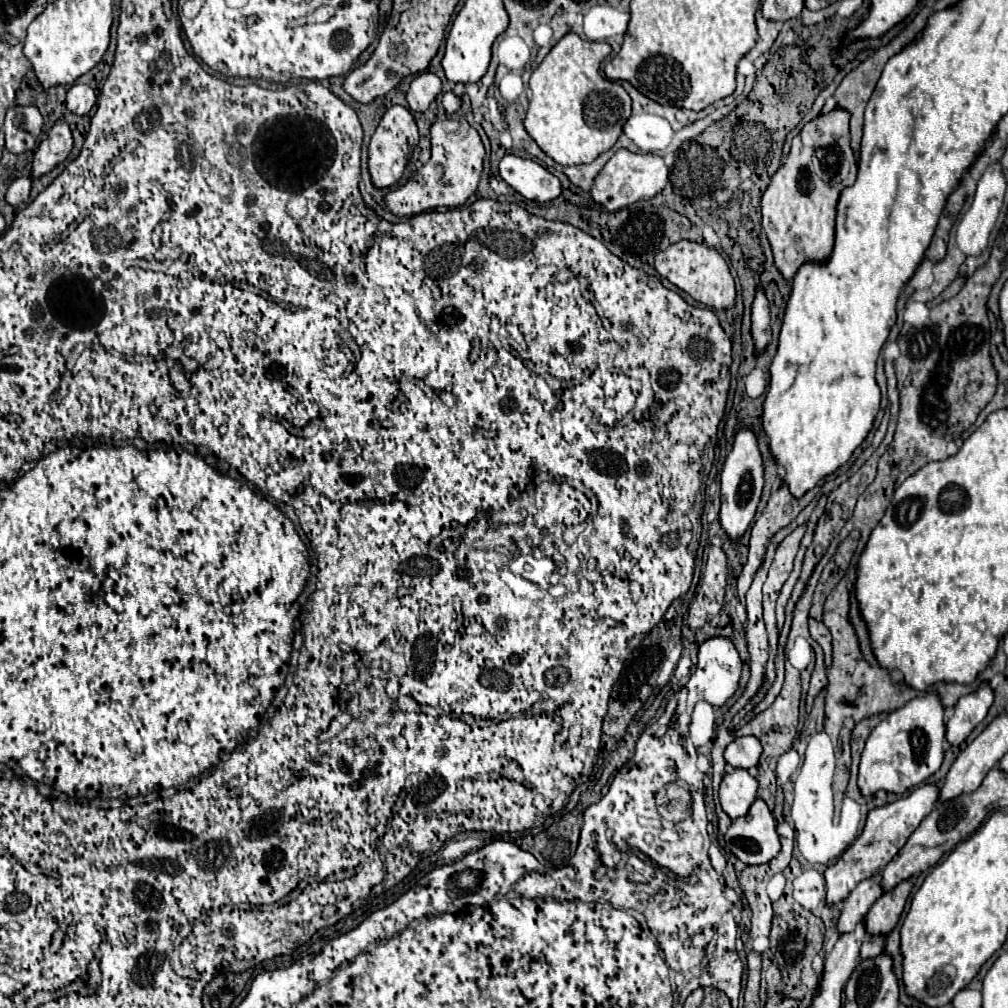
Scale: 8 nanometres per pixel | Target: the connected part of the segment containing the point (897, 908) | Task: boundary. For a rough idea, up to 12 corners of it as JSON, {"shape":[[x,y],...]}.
{"shape":[[913,880],[885,892],[867,912],[869,934],[889,934]]}

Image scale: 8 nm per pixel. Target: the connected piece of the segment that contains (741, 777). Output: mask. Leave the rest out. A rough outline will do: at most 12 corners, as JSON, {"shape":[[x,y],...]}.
{"shape":[[733,768],[719,798],[731,820],[745,816],[757,798],[757,780]]}

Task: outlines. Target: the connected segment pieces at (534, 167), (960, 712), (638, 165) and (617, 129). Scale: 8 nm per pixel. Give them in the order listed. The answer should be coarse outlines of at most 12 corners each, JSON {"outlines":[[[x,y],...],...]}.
{"outlines":[[[507,154],[499,174],[529,200],[561,194],[559,178],[531,158]],[[989,682],[959,698],[947,740],[959,746],[987,716],[995,694]],[[621,148],[591,196],[609,212],[665,188],[661,156]],[[571,32],[529,80],[525,130],[563,166],[593,162],[631,116],[601,76],[607,42]]]}

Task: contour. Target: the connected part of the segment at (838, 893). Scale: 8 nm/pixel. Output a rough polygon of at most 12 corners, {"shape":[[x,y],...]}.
{"shape":[[939,784],[869,810],[825,870],[827,902],[885,868],[939,802]]}

